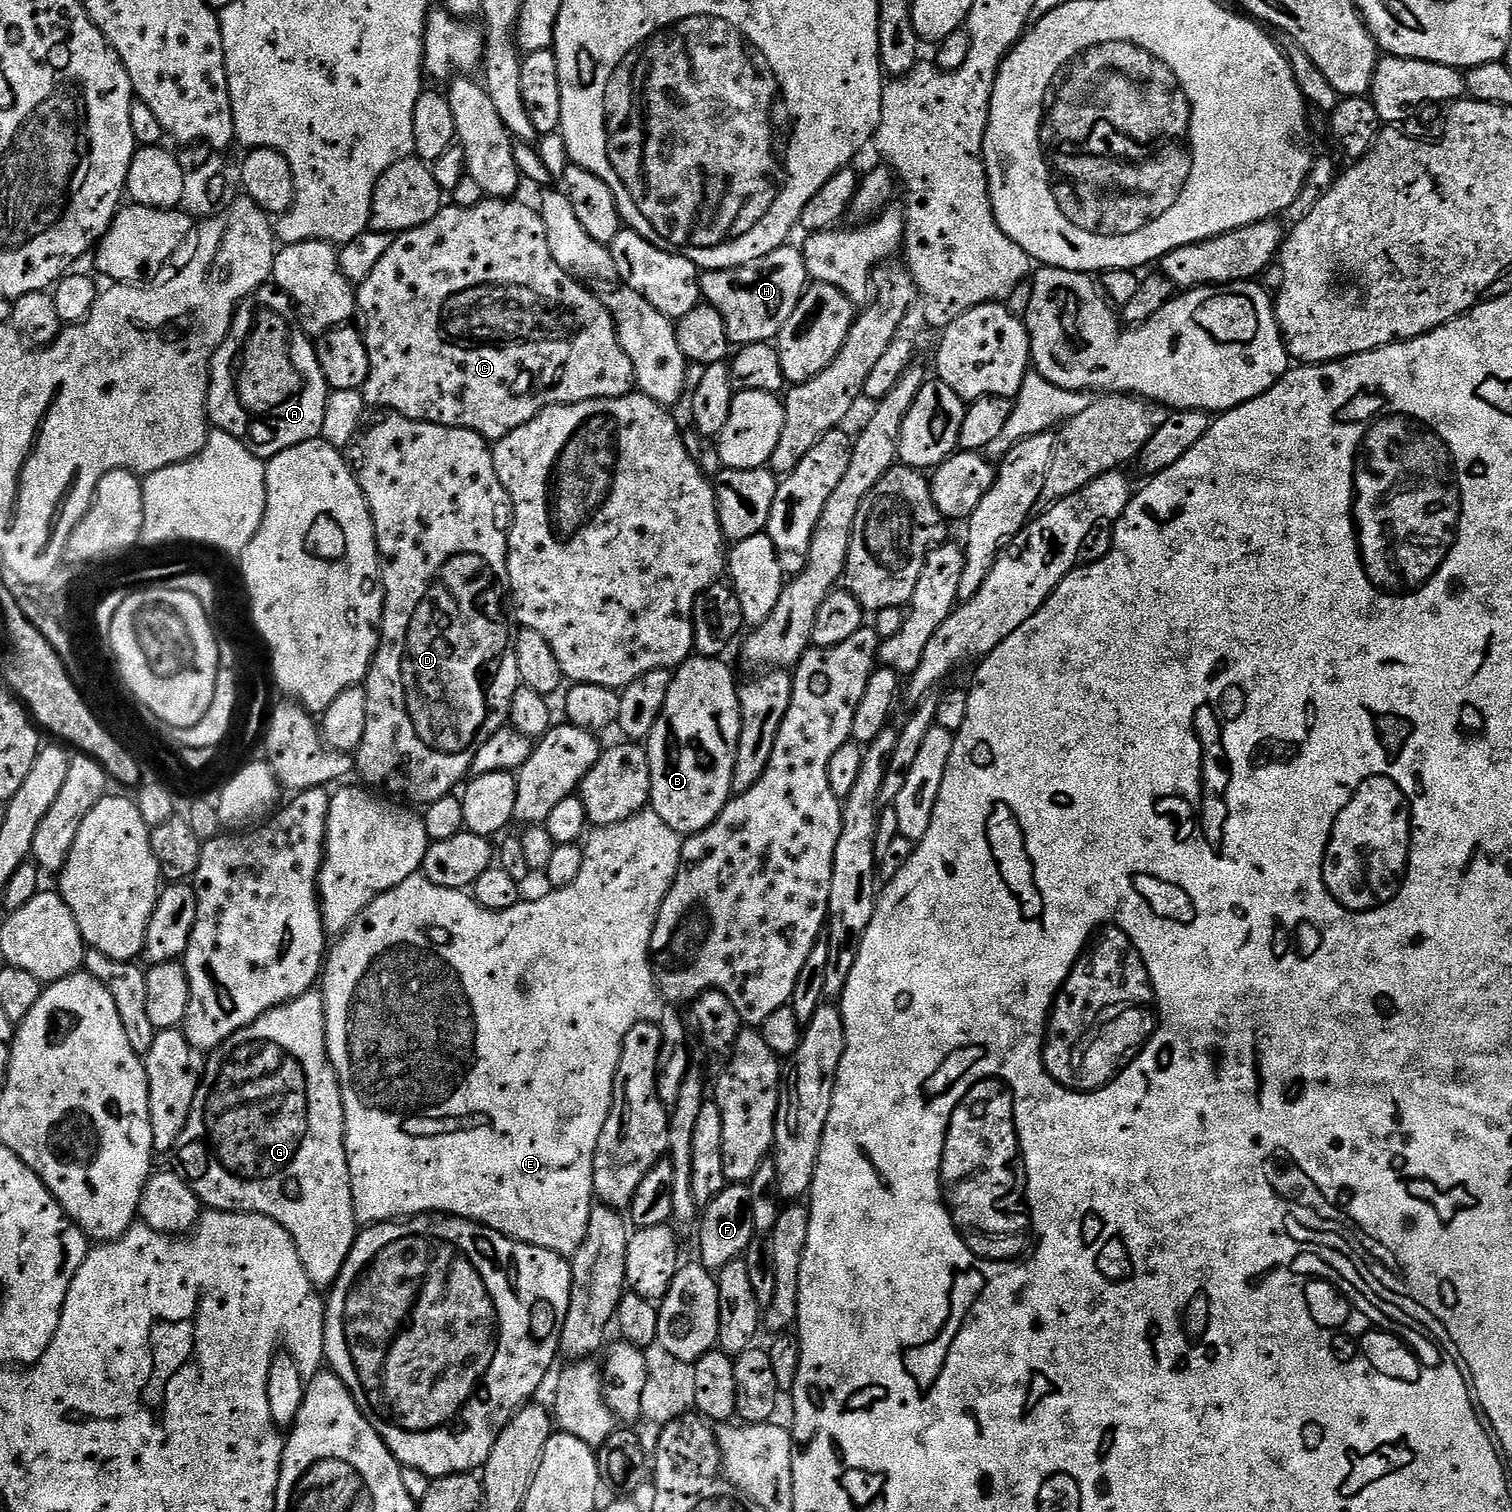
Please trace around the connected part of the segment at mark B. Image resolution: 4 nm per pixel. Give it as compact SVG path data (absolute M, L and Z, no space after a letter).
M697 655L672 672L670 694L666 694L662 714L646 741L652 783L650 806L670 830L684 838L709 828L733 795L740 693L738 680L723 662Z

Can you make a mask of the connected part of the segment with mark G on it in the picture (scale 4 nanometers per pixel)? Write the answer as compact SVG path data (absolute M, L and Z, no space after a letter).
M309 990L303 992L298 998L288 1001L287 1004L279 1004L277 1008L271 1008L250 1026L238 1030L230 1038L226 1038L226 1042L222 1042L217 1048L212 1049L207 1053L205 1060L208 1061L205 1062L204 1068L202 1064L202 1075L196 1086L190 1118L174 1149L177 1164L175 1167L178 1169L179 1175L183 1176L184 1181L194 1190L201 1205L217 1212L255 1212L257 1217L264 1219L265 1216L268 1219L265 1221L285 1228L288 1231L289 1241L296 1247L300 1255L300 1267L308 1275L312 1285L317 1289L324 1287L327 1289L336 1283L338 1274L354 1246L358 1235L358 1221L354 1214L350 1170L344 1145L344 1107L342 1106L340 1083L336 1077L334 1066L328 1060L323 995L319 991Z

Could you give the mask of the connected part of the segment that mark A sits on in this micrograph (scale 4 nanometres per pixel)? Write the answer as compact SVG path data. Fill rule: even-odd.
M265 286L251 292L245 300L241 300L237 304L236 313L232 315L232 325L228 331L228 337L220 343L220 349L216 351L212 359L212 371L208 382L208 418L213 429L238 438L256 456L271 458L277 456L282 450L290 450L294 446L304 444L307 440L314 440L320 436L322 418L326 418L326 402L329 391L326 378L322 374L322 366L316 361L316 346L313 337L300 327L290 297L275 286Z

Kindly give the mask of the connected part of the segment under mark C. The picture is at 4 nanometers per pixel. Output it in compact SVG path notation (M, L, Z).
M486 198L478 206L470 206L469 208L441 207L440 213L434 218L430 218L430 222L426 222L422 227L412 228L408 232L399 233L396 241L390 246L390 250L382 256L377 265L374 266L373 272L359 285L356 293L356 311L358 313L358 321L360 320L361 324L359 324L359 327L362 329L364 345L370 358L370 374L362 389L365 405L371 406L376 410L401 412L404 416L409 416L411 420L424 420L427 424L441 424L447 428L465 428L471 432L476 432L489 442L495 442L501 440L506 434L510 434L518 426L528 424L543 408L549 408L555 404L577 404L587 400L609 400L610 398L629 395L633 391L636 382L634 366L630 362L630 358L626 358L626 350L622 350L620 339L616 333L616 324L608 313L608 308L605 306L603 299L599 295L596 297L594 293L587 292L584 289L587 287L581 281L577 280L576 277L569 274L566 270L562 270L562 266L558 266L558 262L554 262L554 254L550 254L550 242L546 242L546 226L542 222L539 211L533 205L531 208L530 205L519 204L518 201L519 199L516 198L507 200Z

